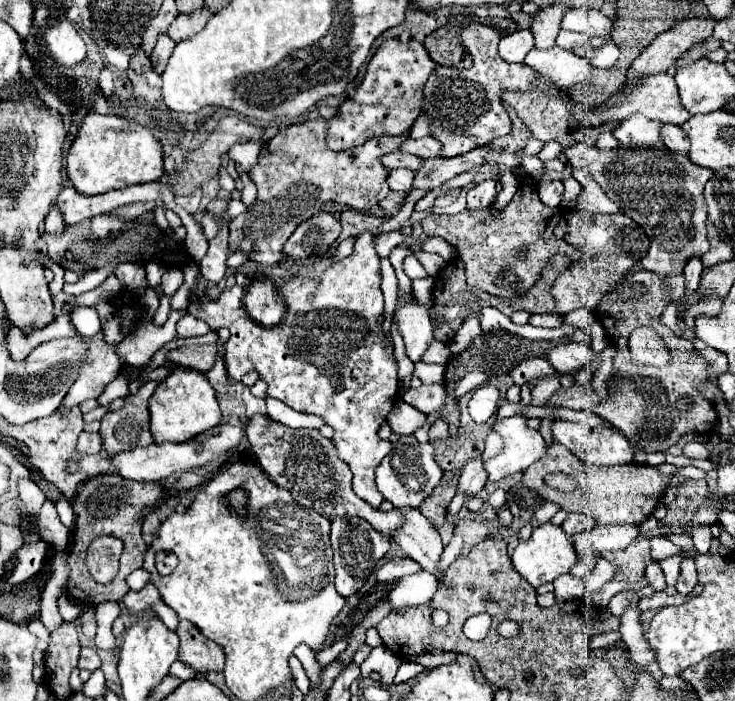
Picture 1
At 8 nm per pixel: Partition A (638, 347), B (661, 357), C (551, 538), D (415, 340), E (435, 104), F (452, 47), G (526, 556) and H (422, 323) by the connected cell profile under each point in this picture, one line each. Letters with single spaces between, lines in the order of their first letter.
A B
C G
D H
E
F

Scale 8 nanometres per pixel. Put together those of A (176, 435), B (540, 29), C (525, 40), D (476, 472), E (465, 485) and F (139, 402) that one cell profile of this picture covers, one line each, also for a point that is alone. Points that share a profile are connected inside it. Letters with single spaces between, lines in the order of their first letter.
A
B
C
D E
F

